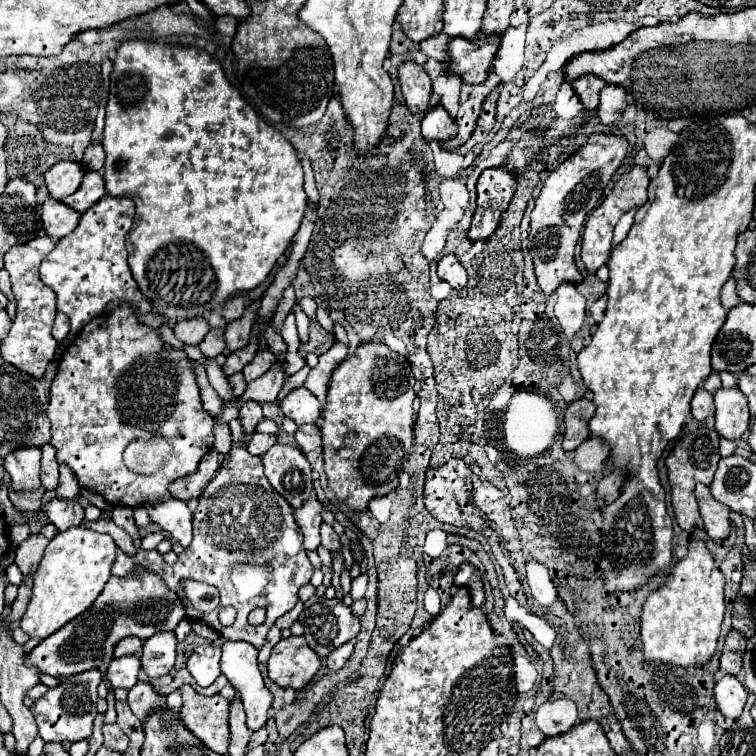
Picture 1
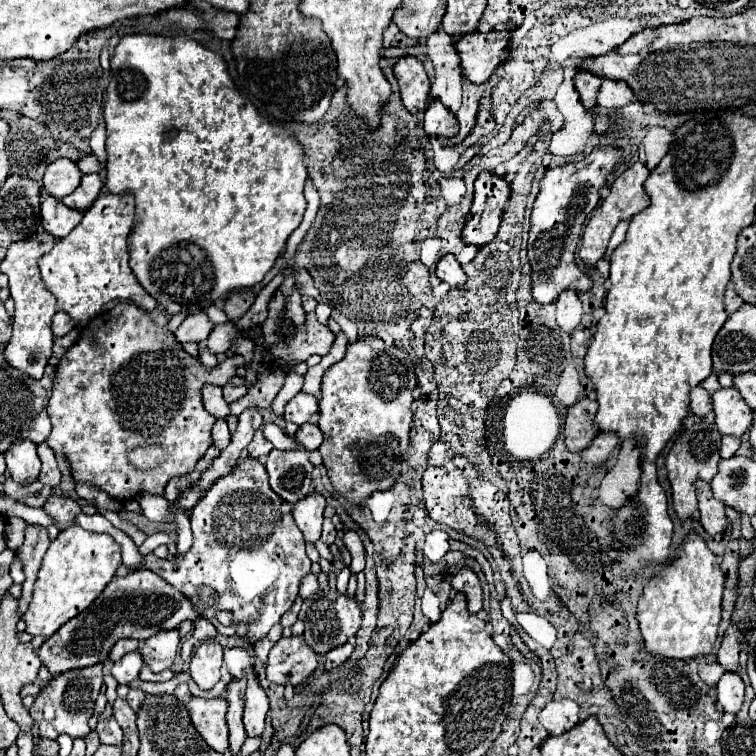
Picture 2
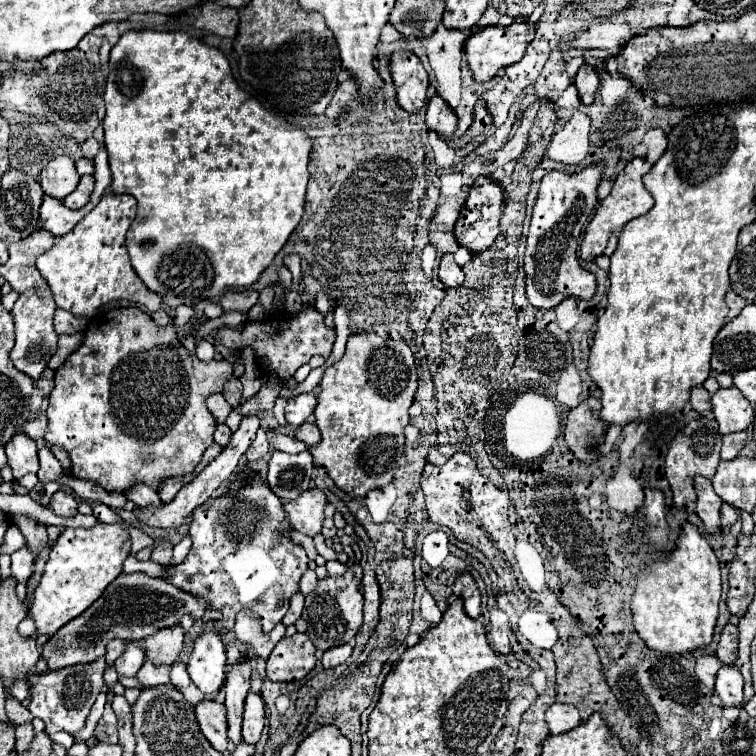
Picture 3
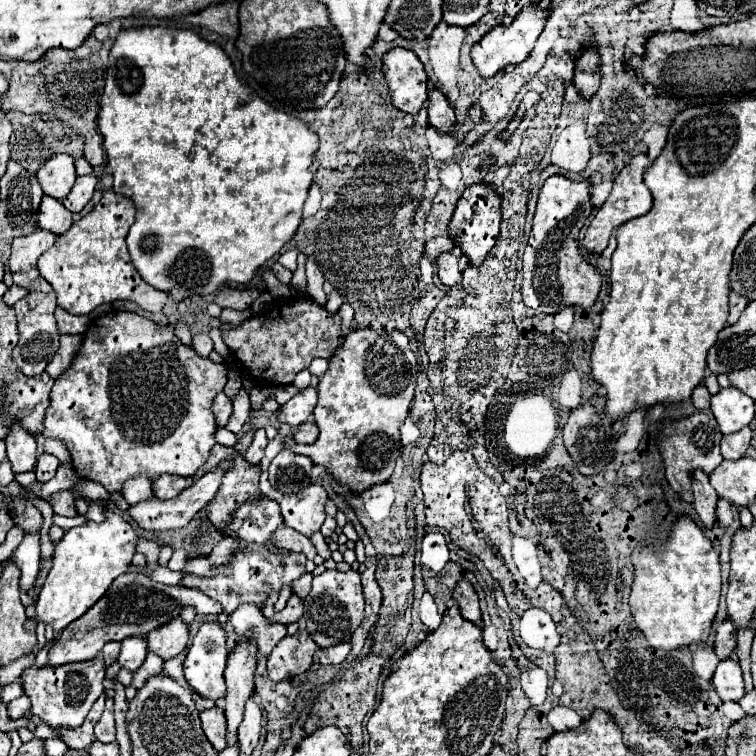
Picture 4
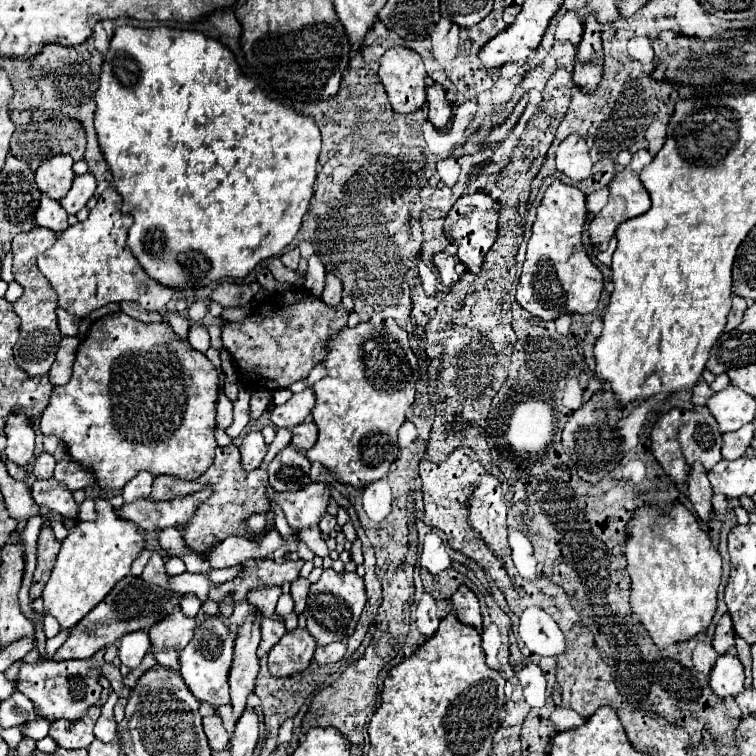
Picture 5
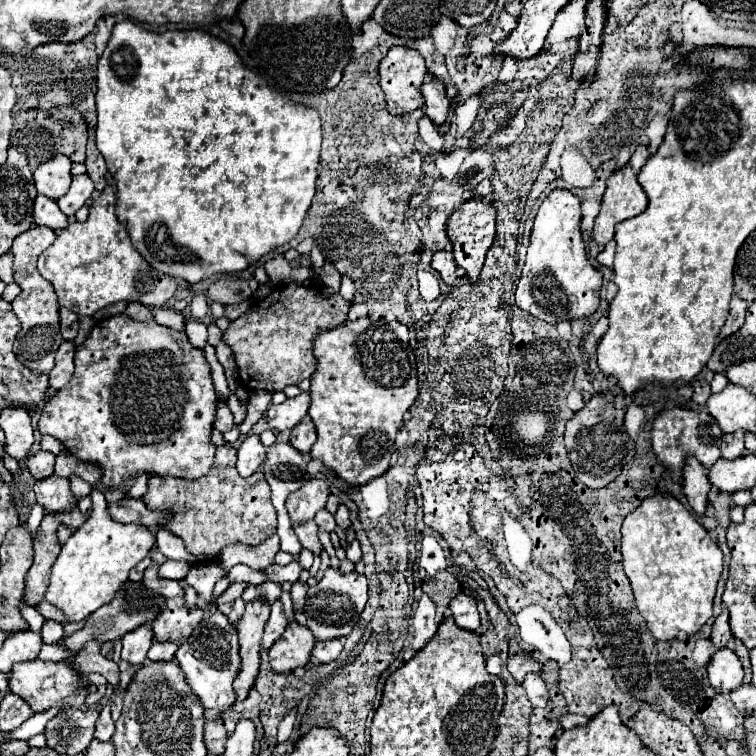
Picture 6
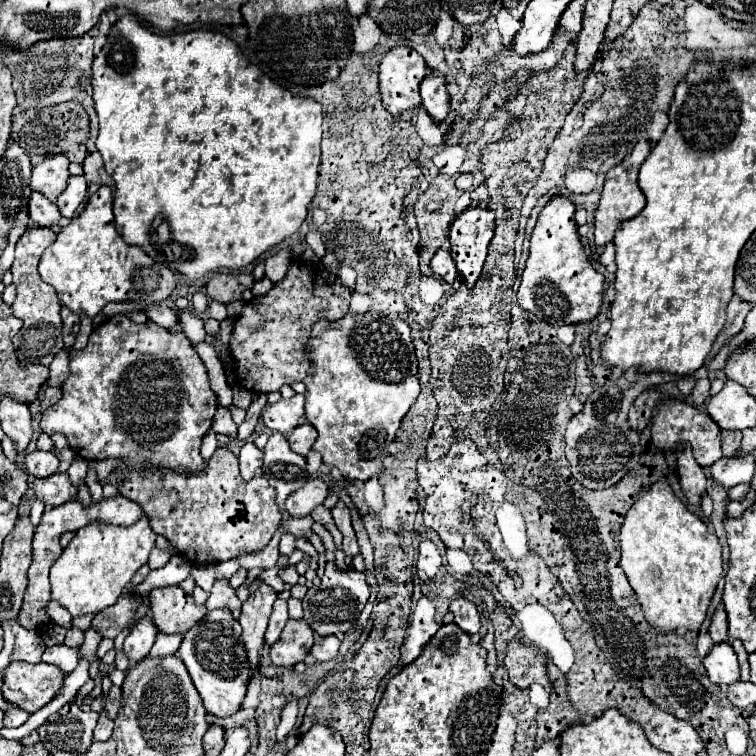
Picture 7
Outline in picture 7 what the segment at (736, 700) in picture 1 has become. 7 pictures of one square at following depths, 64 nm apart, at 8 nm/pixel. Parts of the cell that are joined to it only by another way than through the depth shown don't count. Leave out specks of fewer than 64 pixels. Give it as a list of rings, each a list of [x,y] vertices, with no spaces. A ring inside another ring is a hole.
[[[728,642],[726,644],[714,644],[714,648],[706,654],[702,664],[704,664],[710,680],[718,686],[722,686],[722,684],[730,686],[740,678],[736,654]]]

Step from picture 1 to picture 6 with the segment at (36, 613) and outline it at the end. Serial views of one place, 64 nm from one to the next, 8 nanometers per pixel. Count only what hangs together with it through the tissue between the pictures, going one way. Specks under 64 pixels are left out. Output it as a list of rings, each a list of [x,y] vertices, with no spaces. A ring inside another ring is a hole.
[[[94,486],[90,496],[94,502],[92,514],[62,546],[60,556],[52,566],[50,586],[46,592],[46,600],[60,608],[70,622],[80,622],[100,606],[112,602],[114,594],[128,580],[130,570],[144,560],[154,546],[154,534],[150,536],[150,528],[140,524],[118,524],[108,516],[104,492],[100,488]]]

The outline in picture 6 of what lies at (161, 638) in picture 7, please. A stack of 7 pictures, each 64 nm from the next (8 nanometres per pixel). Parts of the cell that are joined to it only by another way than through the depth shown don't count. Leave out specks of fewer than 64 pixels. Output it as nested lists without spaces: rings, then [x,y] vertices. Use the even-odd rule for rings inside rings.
[[[154,640],[152,648],[148,652],[148,658],[150,660],[174,660],[176,650],[178,650],[176,642],[158,642],[158,640]]]

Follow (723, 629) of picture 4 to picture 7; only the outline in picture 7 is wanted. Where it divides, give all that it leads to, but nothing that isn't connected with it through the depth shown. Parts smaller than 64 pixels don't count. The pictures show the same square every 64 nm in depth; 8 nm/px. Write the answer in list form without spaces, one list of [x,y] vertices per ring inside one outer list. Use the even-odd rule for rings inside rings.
[[[720,604],[716,610],[714,610],[714,616],[712,616],[712,624],[710,624],[710,636],[716,644],[720,642],[726,642],[726,636],[728,636],[728,618],[726,618],[726,610],[724,606]]]

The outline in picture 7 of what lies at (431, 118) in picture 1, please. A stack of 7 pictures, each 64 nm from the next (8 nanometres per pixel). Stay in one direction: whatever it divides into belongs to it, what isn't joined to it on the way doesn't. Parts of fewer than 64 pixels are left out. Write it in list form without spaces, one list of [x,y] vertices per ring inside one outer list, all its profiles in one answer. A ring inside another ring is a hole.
[[[428,72],[420,84],[422,106],[434,120],[446,120],[450,112],[450,94],[446,92],[446,78],[442,72]]]

